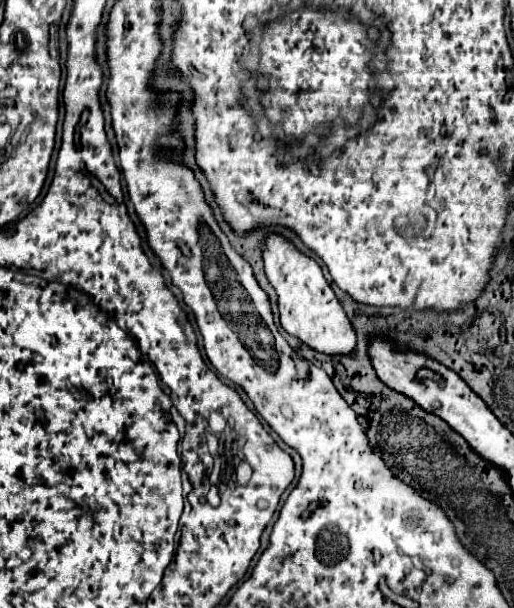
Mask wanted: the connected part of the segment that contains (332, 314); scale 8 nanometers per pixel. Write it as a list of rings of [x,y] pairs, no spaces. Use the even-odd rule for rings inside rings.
[[[269,234],[263,242],[263,262],[265,274],[277,292],[279,320],[283,330],[299,338],[315,352],[327,356],[351,356],[357,348],[355,330],[331,286],[327,284],[319,264],[309,256],[303,256],[289,240],[279,234]]]

